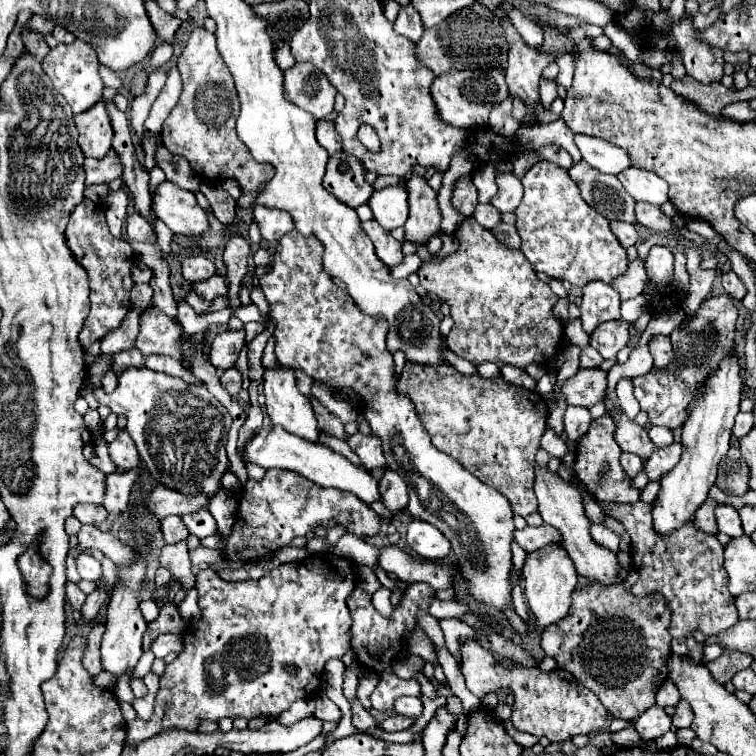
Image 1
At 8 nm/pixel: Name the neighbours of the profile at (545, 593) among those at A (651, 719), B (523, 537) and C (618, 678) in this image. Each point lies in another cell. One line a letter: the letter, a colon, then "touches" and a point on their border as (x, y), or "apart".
A: apart
B: touches (543, 547)
C: touches (564, 616)

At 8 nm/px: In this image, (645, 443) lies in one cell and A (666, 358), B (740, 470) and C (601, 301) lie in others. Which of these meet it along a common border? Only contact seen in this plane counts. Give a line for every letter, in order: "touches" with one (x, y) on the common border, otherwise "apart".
A: apart
B: apart
C: apart

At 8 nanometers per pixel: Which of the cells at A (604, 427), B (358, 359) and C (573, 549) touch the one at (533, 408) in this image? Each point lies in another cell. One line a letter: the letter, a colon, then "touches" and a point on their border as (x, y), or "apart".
A: apart
B: touches (448, 454)
C: touches (534, 490)

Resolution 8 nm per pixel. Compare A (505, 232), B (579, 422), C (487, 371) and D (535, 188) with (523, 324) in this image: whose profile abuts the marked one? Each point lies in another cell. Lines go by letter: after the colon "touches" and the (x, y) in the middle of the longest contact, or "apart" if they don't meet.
A: touches (503, 242)
B: apart
C: touches (491, 362)
D: touches (527, 260)

